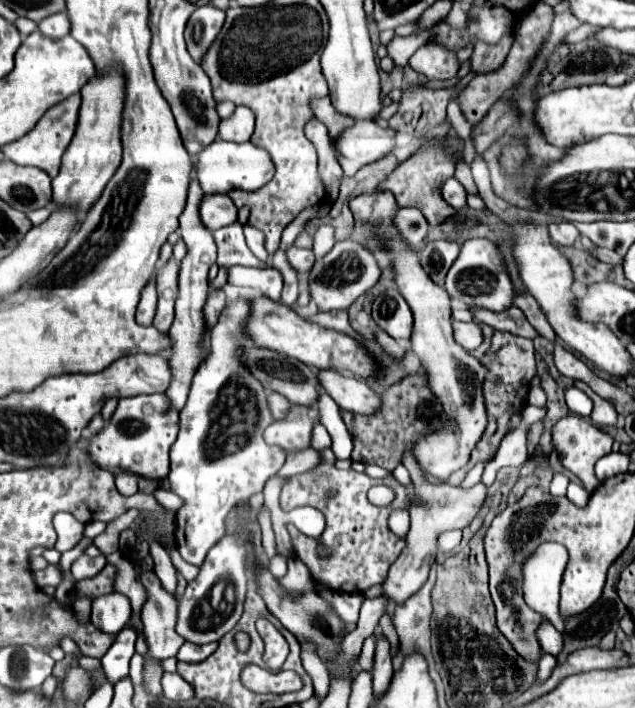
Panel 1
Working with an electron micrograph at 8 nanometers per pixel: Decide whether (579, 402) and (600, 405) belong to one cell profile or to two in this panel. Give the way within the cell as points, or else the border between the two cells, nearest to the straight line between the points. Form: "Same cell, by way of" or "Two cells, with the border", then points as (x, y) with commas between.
Two cells, with the border (574, 386), (581, 389), (581, 391), (584, 391), (593, 400), (593, 410), (590, 414), (589, 419)

